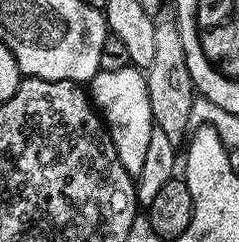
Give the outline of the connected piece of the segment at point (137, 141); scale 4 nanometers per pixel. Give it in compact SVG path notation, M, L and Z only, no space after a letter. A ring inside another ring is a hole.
M132 65L113 71L99 69L89 83L89 97L99 117L103 119L103 125L107 127L113 148L117 148L117 160L121 160L125 172L137 176L145 164L149 136L156 130L149 108L146 73L136 70Z

